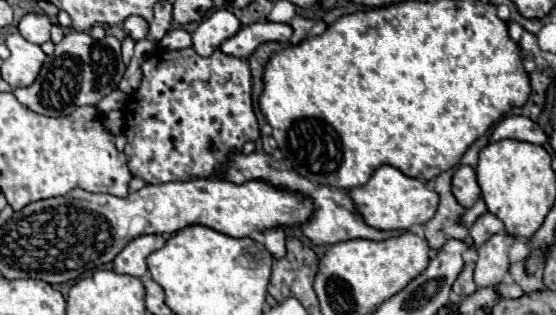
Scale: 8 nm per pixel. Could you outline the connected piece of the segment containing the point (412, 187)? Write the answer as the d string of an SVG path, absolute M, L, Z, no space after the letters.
M381 165L363 187L349 189L349 197L353 197L353 203L357 205L357 213L363 217L363 221L369 227L381 231L401 231L401 229L411 229L413 225L423 225L435 215L439 203L435 191L427 189L417 179L405 177L399 169L391 165Z

